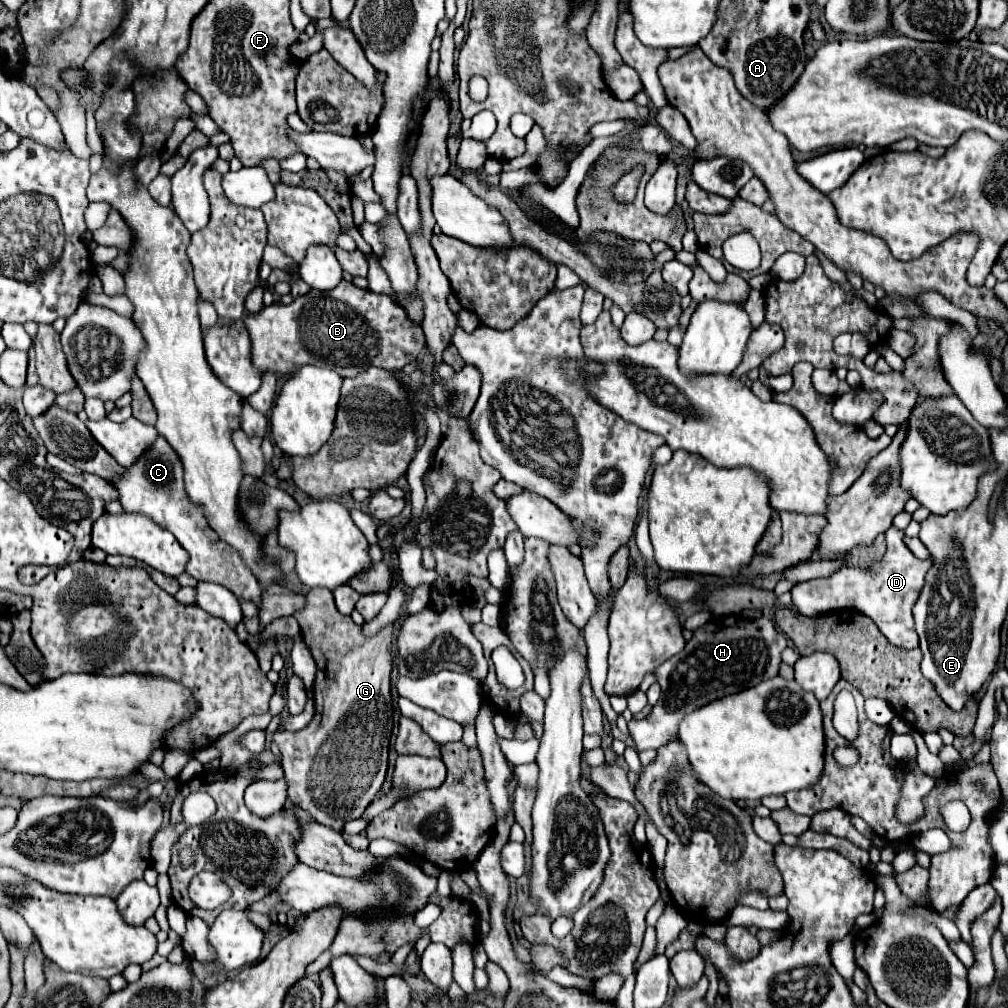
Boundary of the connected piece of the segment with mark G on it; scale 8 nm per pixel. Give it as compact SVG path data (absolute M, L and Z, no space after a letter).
M314 587L306 593L304 609L296 611L294 617L300 623L306 645L310 647L314 661L318 665L316 681L314 681L314 699L316 699L316 715L308 727L302 731L276 731L274 741L282 753L282 769L284 779L288 783L288 799L310 813L310 817L334 831L342 831L346 821L360 817L366 807L372 803L376 793L382 789L386 779L388 765L388 743L392 735L392 695L390 695L390 671L392 671L392 655L390 655L390 639L392 625L384 627L372 639L364 639L360 627L338 613L334 605L334 597L330 589Z

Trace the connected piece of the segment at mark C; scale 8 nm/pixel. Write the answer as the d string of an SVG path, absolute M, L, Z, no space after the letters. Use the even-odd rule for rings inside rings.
M162 435L156 437L156 441L138 457L138 461L132 467L126 469L124 475L112 479L112 485L118 489L118 501L126 511L152 517L158 525L168 529L178 539L178 543L190 555L190 561L186 565L188 575L192 575L194 579L224 585L234 595L240 595L258 605L260 599L258 579L246 567L242 555L228 543L220 541L216 531L208 525L202 507L194 505L188 499L188 493L184 489L182 461L178 459L178 453L170 447L170 443L162 439Z

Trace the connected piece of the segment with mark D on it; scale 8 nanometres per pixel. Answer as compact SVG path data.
M894 525L885 532L885 539L886 555L872 569L842 567L830 577L810 579L794 585L790 593L798 613L812 617L828 611L838 611L838 609L856 609L868 615L892 645L902 649L918 647L918 635L914 631L914 619L912 619L912 605L920 595L924 575L930 569L930 559L926 561L916 559L902 541L904 531L896 529Z

